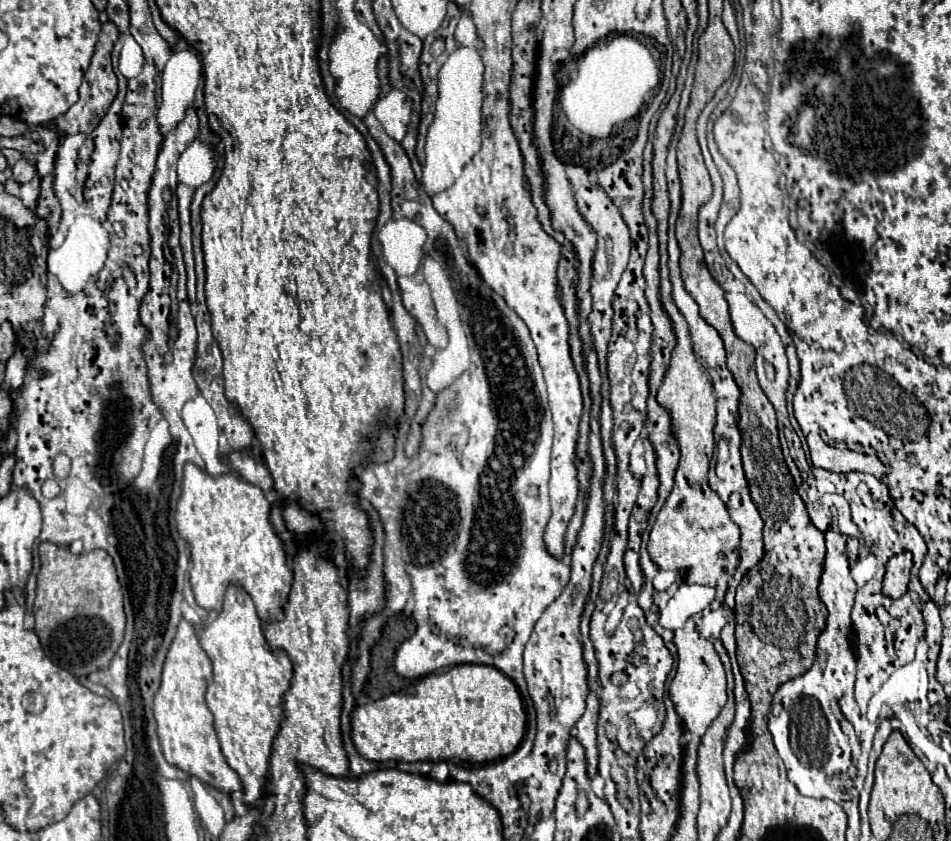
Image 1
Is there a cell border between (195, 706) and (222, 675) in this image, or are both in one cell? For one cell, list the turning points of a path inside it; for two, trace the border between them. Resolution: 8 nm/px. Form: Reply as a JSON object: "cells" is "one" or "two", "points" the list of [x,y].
{"cells":"two","points":[[199,644],[212,662],[213,681],[207,688],[205,702],[207,703],[207,708],[213,713],[218,739]]}

